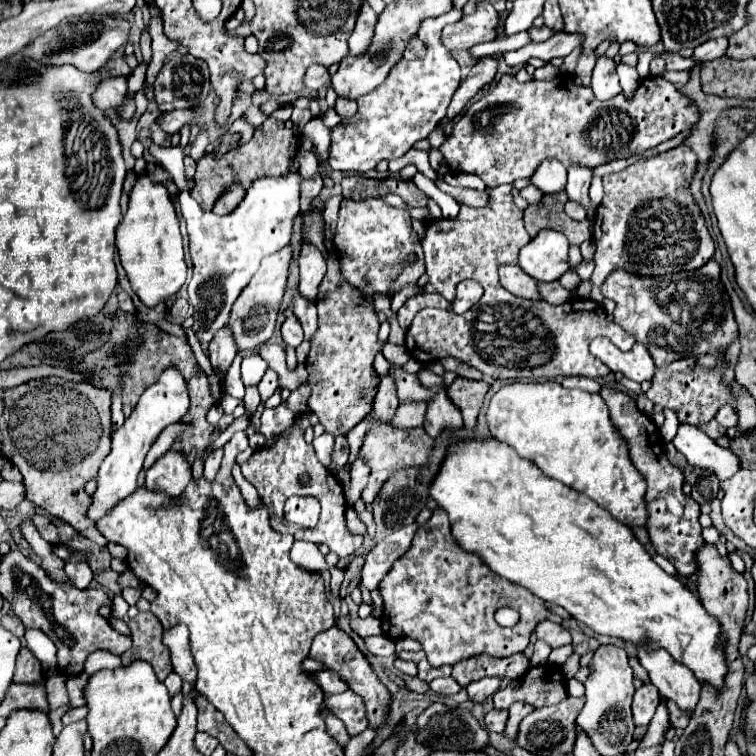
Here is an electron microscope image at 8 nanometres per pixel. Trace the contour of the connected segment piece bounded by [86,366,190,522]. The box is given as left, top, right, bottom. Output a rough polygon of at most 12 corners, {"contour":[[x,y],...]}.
{"contour":[[172,366],[140,396],[100,466],[92,522],[136,490],[150,446],[188,412]]}

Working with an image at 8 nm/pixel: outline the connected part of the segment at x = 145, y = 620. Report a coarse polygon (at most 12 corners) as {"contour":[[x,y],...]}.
{"contour":[[138,612],[128,622],[132,648],[120,656],[130,666],[148,660],[164,682],[172,672],[162,646],[160,620]]}

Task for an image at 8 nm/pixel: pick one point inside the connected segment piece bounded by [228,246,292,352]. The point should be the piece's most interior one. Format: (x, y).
(253, 317)

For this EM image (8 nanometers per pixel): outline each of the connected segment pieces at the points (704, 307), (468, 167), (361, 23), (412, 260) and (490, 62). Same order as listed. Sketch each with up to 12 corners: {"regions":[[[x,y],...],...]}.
{"regions":[[[716,260],[692,274],[614,270],[614,322],[658,368],[738,336]],[[506,74],[456,120],[448,168],[488,188],[546,158],[630,158],[698,120],[662,76],[600,102]],[[368,2],[360,6],[348,38],[352,54],[368,50],[376,14]],[[342,200],[334,248],[368,298],[426,272],[406,208]],[[480,58],[452,96],[440,126],[462,114],[474,94],[494,80],[498,60]]]}

